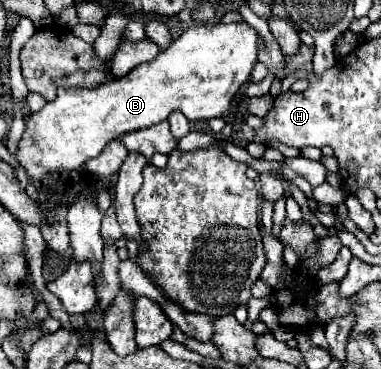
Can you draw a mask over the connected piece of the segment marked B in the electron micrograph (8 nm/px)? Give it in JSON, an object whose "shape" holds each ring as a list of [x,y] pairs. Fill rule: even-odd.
{"shape":[[[246,21],[230,25],[192,25],[176,41],[172,41],[168,49],[160,51],[160,55],[154,61],[134,67],[122,79],[112,79],[94,89],[60,89],[56,101],[46,103],[44,109],[32,113],[32,117],[28,119],[16,159],[26,169],[32,181],[42,181],[50,173],[62,173],[64,169],[80,171],[88,159],[100,155],[108,141],[116,139],[122,133],[164,121],[176,109],[180,109],[190,121],[212,117],[226,119],[234,95],[240,91],[242,85],[248,83],[250,71],[254,69],[258,53],[264,47],[266,41]]]}

